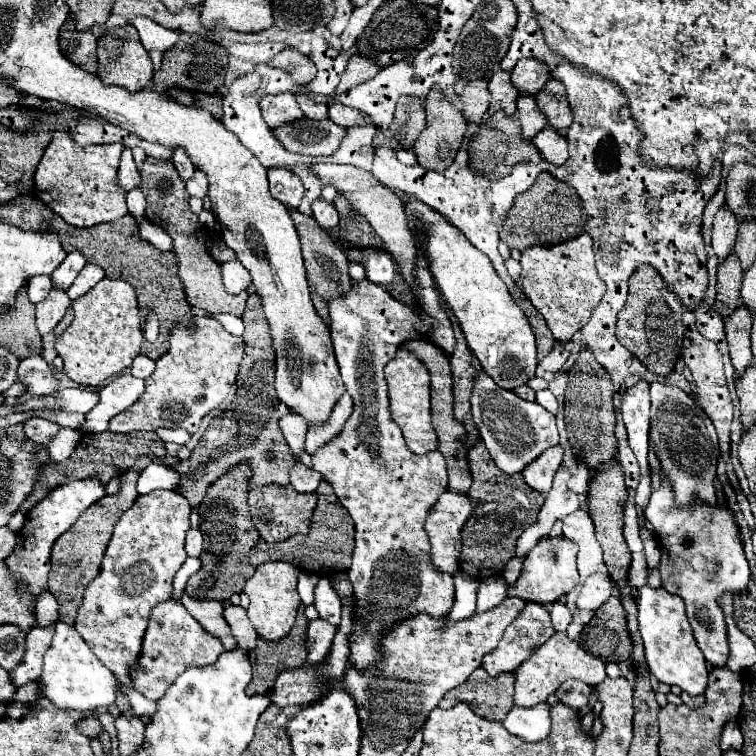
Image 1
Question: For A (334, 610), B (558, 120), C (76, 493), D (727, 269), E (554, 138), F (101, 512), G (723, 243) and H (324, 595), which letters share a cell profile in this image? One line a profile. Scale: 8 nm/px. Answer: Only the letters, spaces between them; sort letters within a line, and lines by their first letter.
A H
B
C
D
E
F
G

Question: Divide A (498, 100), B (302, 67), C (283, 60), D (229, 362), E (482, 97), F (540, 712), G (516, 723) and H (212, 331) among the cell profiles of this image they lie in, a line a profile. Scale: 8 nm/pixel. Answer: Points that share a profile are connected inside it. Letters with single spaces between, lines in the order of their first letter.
A
B C
D H
E
F G

